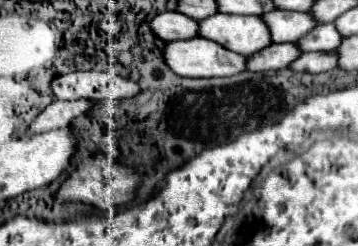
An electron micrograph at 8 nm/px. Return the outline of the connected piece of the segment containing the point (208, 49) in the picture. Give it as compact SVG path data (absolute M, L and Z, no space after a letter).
M191 37L191 39L167 43L163 49L163 59L167 67L181 77L229 77L245 71L245 61L247 61L243 55L227 51L215 41L209 41L203 37Z

